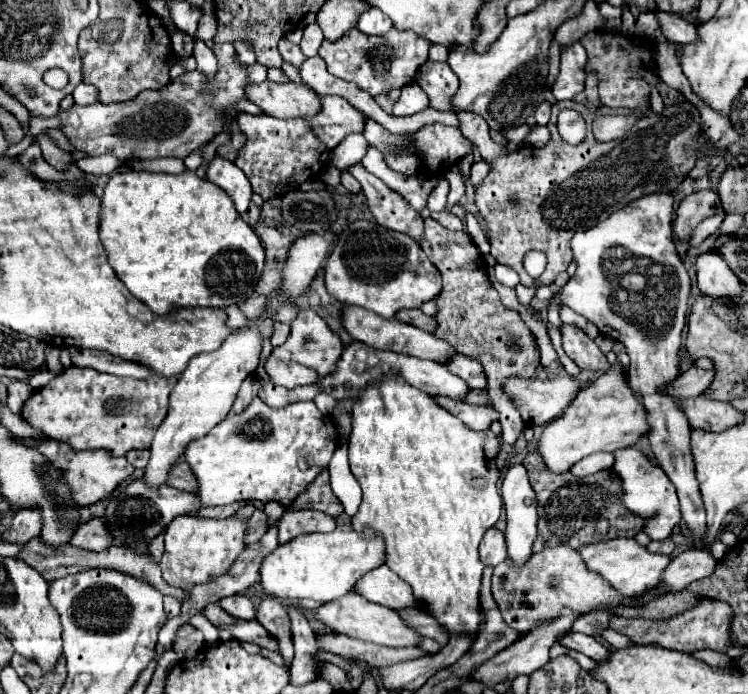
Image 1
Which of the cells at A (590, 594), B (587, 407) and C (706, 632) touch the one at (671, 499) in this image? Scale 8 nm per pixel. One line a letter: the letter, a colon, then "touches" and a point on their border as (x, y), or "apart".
A: apart
B: touches (621, 448)
C: apart

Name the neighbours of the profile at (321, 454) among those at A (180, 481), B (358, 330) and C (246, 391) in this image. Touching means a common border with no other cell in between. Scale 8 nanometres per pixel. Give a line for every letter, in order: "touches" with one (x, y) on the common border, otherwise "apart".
A: touches (192, 472)
B: apart
C: touches (245, 406)

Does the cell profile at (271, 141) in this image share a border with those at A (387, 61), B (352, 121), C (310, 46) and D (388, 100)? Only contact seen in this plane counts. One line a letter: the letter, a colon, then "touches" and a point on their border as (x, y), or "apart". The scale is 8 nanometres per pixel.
A: apart
B: touches (316, 135)
C: apart
D: apart

